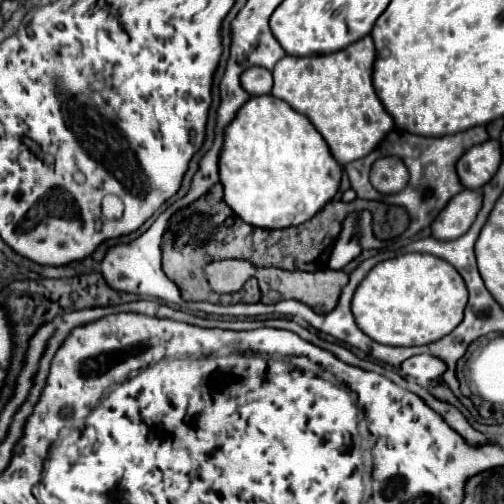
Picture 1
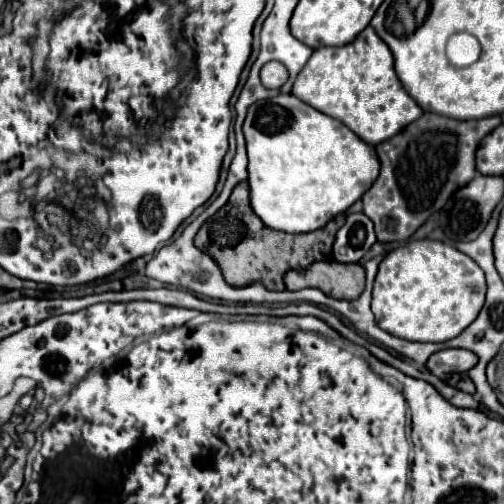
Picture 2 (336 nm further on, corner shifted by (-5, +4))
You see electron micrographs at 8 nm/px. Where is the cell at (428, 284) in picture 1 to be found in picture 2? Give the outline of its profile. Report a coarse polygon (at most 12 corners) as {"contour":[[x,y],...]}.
{"contour":[[443,241],[379,263],[371,309],[441,343],[477,319],[485,273]]}

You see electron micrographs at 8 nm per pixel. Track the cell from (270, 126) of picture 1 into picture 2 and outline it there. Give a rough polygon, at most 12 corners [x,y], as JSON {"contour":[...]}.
{"contour":[[295,95],[243,123],[253,211],[307,233],[379,175],[375,147]]}

